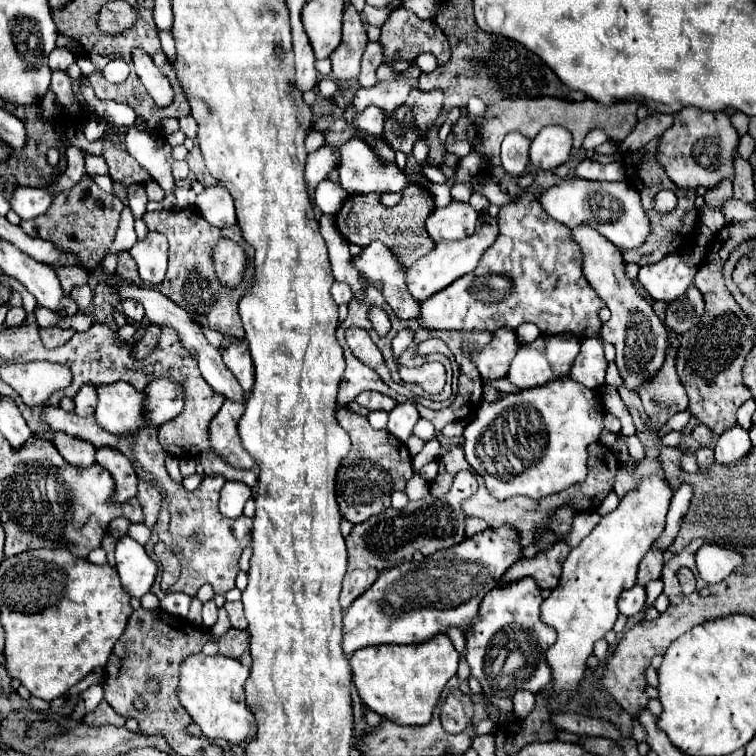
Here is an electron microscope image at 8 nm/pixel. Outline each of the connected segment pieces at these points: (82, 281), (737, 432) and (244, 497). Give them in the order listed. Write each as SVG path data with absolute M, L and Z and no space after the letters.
M52 267L62 283L62 291L66 295L70 295L70 291L74 287L80 287L80 285L86 285L88 283L88 273L86 269L82 267Z
M736 423L732 429L728 429L718 437L714 447L714 459L724 467L734 467L736 463L742 461L742 457L746 457L750 449L752 445L750 445L748 431Z
M226 481L226 485L222 487L222 495L220 495L220 511L230 519L240 517L242 507L250 497L252 497L252 489L246 487L246 483Z

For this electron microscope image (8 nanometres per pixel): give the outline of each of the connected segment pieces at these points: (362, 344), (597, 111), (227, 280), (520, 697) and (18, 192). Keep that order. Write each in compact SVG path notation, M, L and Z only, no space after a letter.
M350 327L350 329L346 329L346 341L348 341L352 353L354 353L362 363L370 365L370 367L386 381L389 387L395 391L397 388L401 391L401 385L396 384L392 377L390 377L390 371L388 371L388 367L386 367L386 363L384 363L384 359L382 359L382 353L380 353L380 349L374 345L374 341L370 339L370 335L368 335L366 329L360 329L360 327Z
M525 95L514 99L504 99L504 101L498 101L498 103L490 105L486 109L484 121L476 123L480 133L472 141L472 149L478 149L480 155L488 163L492 161L492 165L500 165L500 143L510 131L518 131L518 133L522 133L522 135L532 139L546 125L562 125L562 127L566 127L574 135L574 147L576 149L582 147L582 141L584 141L586 133L590 129L594 129L594 127L602 129L612 141L620 143L622 139L626 139L630 135L630 131L636 125L636 109L638 109L638 103L628 103L628 101L606 107L606 105L598 105L592 99L584 99L582 103L564 101L564 99L558 99L558 97L534 98Z
M222 239L214 251L214 267L216 267L218 279L224 285L236 287L242 281L244 267L246 267L244 249L230 239Z
M516 691L512 701L514 701L514 715L518 719L526 717L534 709L534 695L530 691Z
M16 185L12 197L8 199L8 205L12 211L16 211L22 219L34 219L52 203L52 193L48 189L40 187L28 187L28 185Z

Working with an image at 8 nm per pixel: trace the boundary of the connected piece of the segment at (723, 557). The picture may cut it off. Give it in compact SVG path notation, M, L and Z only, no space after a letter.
M706 543L696 551L698 575L708 583L724 581L736 567L740 567L744 557L736 549L724 549L720 545Z

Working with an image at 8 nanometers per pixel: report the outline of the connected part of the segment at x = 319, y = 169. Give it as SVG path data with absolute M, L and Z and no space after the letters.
M328 143L314 153L308 153L306 183L310 189L314 189L322 179L326 179L332 169L338 169L338 153L340 151Z

